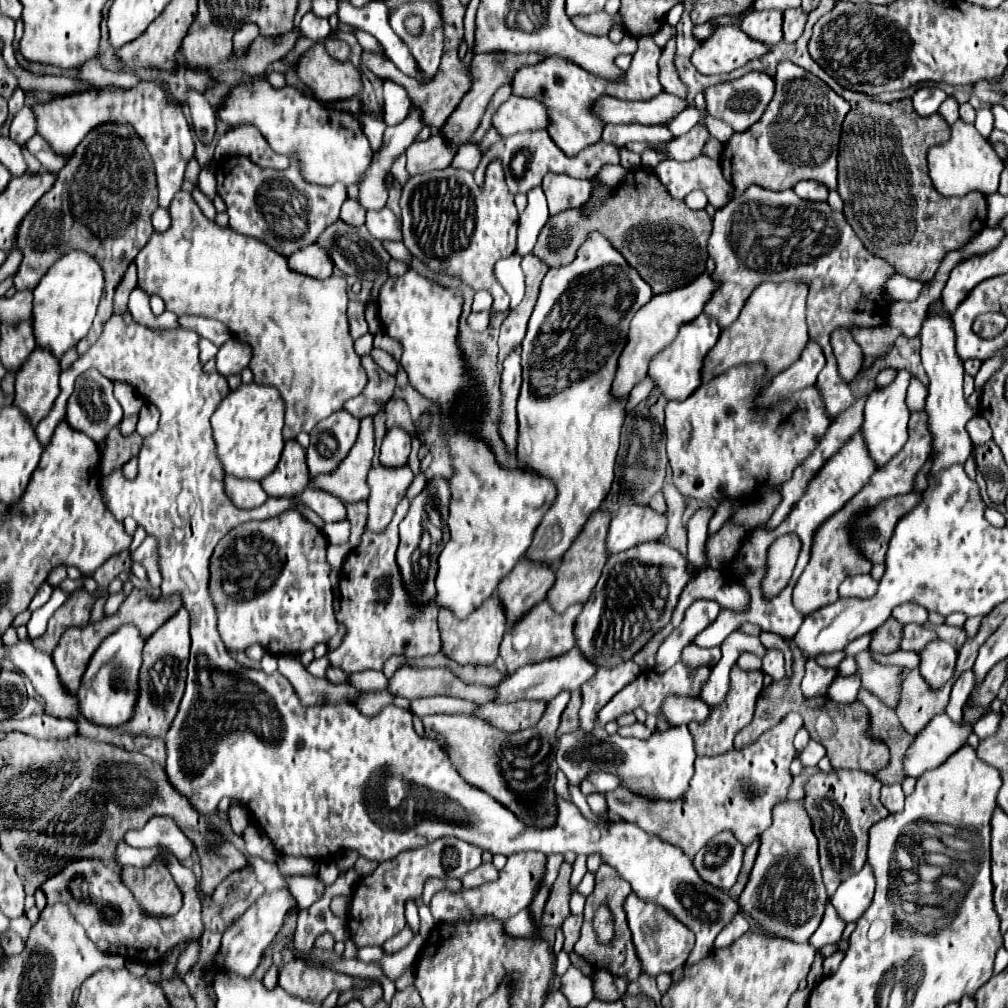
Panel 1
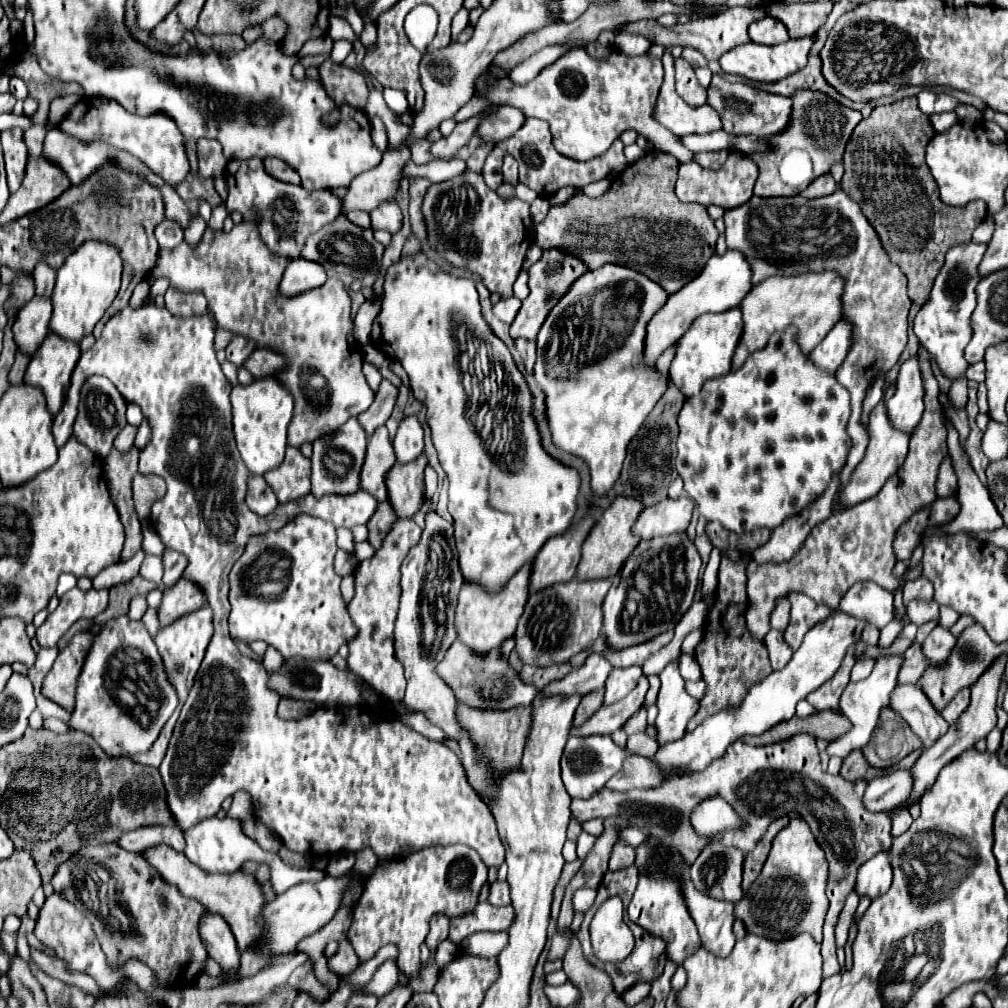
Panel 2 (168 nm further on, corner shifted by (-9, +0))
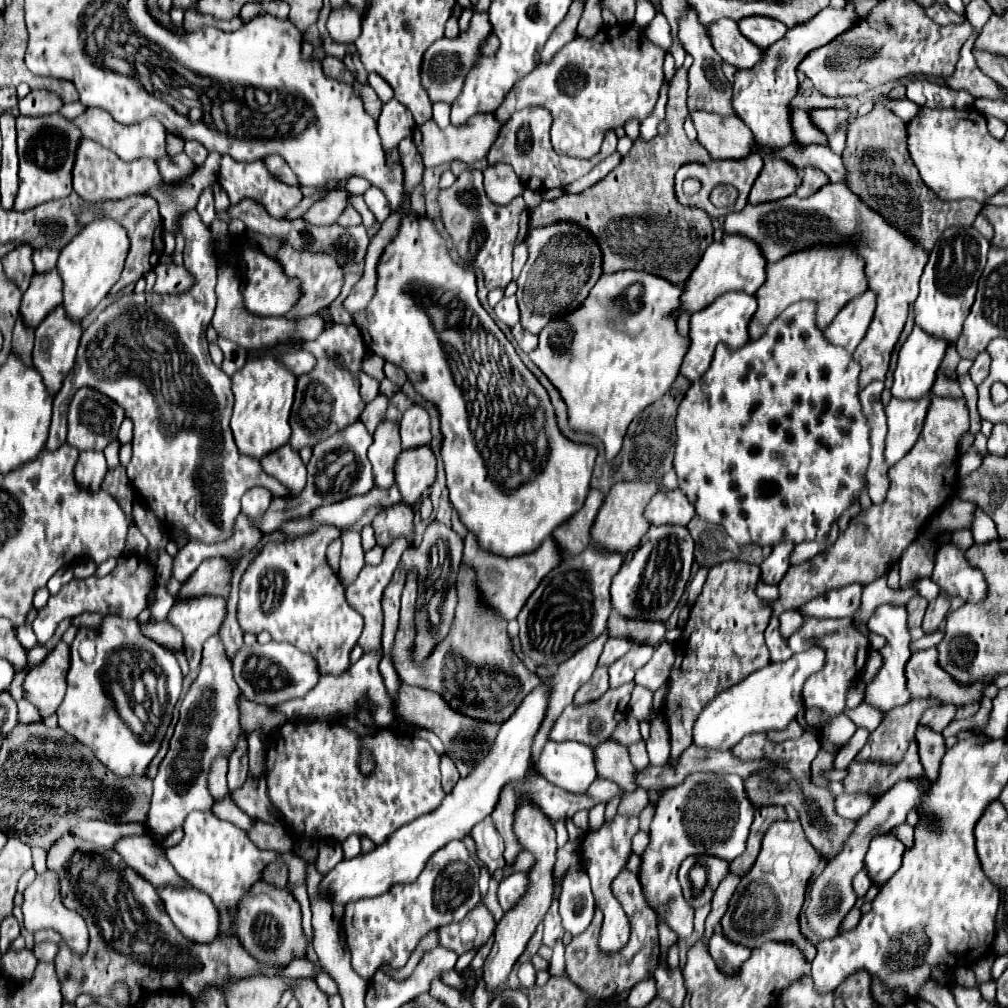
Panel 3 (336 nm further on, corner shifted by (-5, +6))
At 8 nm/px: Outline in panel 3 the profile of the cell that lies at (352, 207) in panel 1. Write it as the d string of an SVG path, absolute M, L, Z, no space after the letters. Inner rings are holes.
M347 206L347 208L343 210L343 214L339 216L337 224L339 224L339 226L359 226L359 224L361 224L361 216L359 216L351 206Z

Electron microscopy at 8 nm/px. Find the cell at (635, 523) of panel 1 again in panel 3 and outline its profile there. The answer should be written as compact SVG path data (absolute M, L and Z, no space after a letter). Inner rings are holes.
M661 488L647 504L645 516L655 526L659 526L659 524L687 526L691 522L691 518L695 516L695 508L679 488L675 488L675 490Z

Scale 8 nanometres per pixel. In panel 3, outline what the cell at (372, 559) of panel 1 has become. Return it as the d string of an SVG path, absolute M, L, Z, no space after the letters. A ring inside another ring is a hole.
M395 540L395 544L391 544L391 546L385 548L385 556L383 556L383 562L381 562L379 566L365 566L365 568L357 574L357 578L355 578L349 586L345 586L345 596L347 596L349 606L355 608L355 610L363 616L363 620L365 620L365 628L363 628L363 634L361 634L361 638L359 638L359 646L361 646L363 650L367 650L367 652L381 648L381 628L383 628L381 596L383 596L385 586L391 582L391 576L393 576L393 572L395 572L395 568L397 568L397 564L399 564L401 554L403 554L405 548L409 548L405 540Z

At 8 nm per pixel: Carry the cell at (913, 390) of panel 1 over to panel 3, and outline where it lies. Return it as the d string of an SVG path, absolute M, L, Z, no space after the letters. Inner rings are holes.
M977 508L977 516L975 516L975 524L973 524L971 532L973 532L975 542L991 542L991 540L997 538L995 524L993 524L991 518L989 518L987 514L983 514L979 508Z

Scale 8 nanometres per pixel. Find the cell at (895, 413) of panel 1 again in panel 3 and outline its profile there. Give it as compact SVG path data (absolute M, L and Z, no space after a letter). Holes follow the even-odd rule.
M913 326L913 332L909 334L909 338L905 340L905 344L899 350L899 360L897 360L897 370L895 370L895 382L893 382L893 396L899 398L919 398L919 396L927 396L931 392L931 386L935 382L935 374L937 368L945 356L945 348L947 348L947 340L945 338L935 338L927 332L923 332L919 326Z

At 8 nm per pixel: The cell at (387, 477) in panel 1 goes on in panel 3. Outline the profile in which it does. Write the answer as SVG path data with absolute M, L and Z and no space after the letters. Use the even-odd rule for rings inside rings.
M431 446L403 450L397 460L395 474L397 486L403 492L403 502L411 506L435 482L437 458Z

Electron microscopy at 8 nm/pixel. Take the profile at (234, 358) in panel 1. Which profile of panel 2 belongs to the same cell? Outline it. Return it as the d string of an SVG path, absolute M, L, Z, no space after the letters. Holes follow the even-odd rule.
M255 348L251 352L251 356L243 362L243 368L249 370L255 378L265 378L265 376L273 376L277 370L283 370L287 364L287 360L269 350L269 348Z

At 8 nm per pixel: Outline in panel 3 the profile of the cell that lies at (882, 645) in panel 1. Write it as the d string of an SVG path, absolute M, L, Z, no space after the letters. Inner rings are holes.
M937 648L915 652L905 668L907 690L911 698L933 698L947 704L963 706L969 702L979 702L983 692L983 682L959 684L953 680L937 660Z

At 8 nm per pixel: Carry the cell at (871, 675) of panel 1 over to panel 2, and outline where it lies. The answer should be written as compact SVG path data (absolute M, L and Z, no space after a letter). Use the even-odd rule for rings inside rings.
M897 684L891 692L889 706L911 726L911 730L921 738L923 748L935 744L941 738L949 724L943 720L939 712L931 706L927 696L915 684Z

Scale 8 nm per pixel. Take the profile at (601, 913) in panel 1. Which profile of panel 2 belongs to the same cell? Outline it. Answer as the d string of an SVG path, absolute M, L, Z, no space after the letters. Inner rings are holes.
M609 898L593 916L591 922L593 952L603 962L619 962L631 954L633 934L623 922L623 904L619 898Z

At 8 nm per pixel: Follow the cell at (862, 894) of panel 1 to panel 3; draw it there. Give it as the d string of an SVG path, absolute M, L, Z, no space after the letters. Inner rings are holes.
M881 834L871 840L865 856L865 866L871 872L873 884L885 884L901 866L901 856L905 852L903 842L895 834Z

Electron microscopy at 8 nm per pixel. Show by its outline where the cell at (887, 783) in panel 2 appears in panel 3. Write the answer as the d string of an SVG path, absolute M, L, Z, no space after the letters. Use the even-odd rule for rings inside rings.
M841 794L835 798L835 814L839 814L841 818L849 818L849 820L859 820L861 816L865 816L869 812L869 808L875 804L875 800L871 800L871 796L847 796Z

